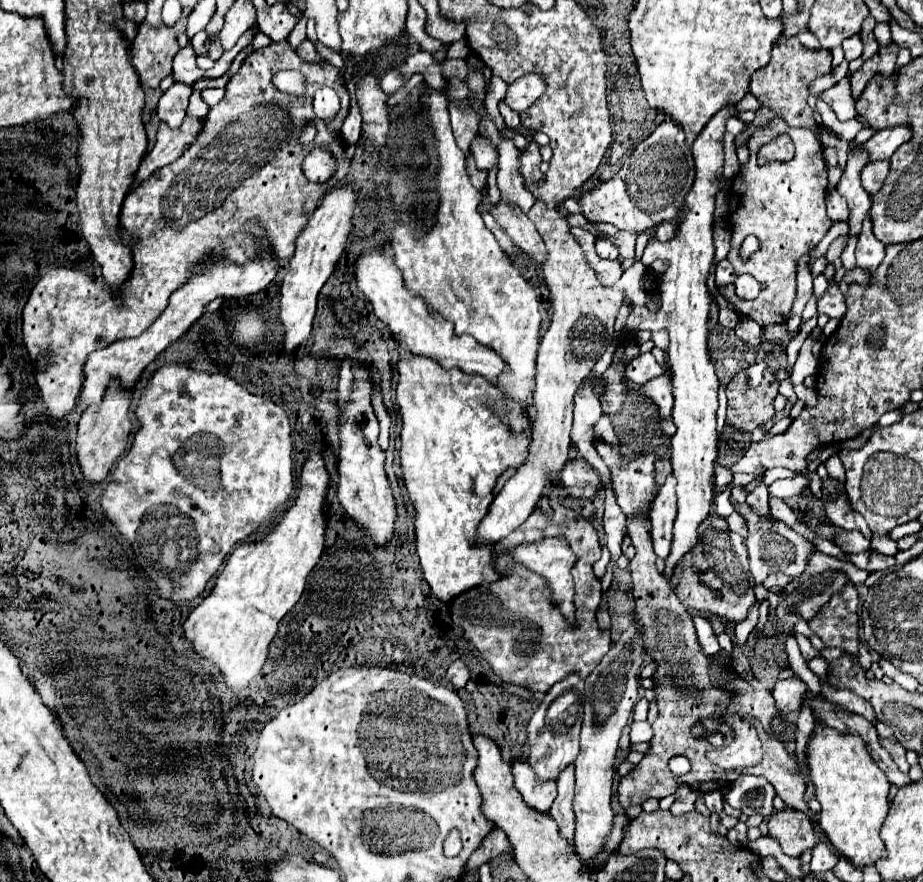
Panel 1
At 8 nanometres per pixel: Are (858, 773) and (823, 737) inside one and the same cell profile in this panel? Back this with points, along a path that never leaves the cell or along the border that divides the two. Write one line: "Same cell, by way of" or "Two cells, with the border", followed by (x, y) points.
Same cell, by way of (826, 765)

